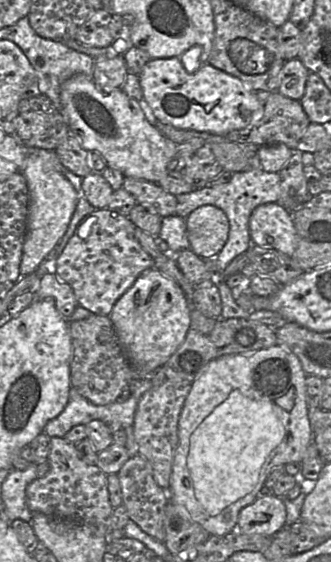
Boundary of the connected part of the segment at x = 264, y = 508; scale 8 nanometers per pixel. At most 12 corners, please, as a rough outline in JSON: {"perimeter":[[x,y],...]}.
{"perimeter":[[263,492],[239,514],[237,531],[272,537],[286,526],[285,502]]}

